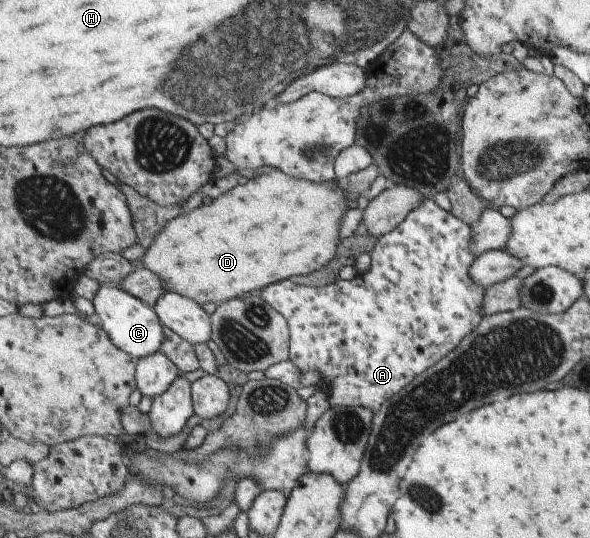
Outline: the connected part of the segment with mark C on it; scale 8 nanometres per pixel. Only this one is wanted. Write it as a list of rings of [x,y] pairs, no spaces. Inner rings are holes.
[[[102,284],[93,301],[96,314],[100,318],[102,328],[123,351],[131,354],[136,360],[161,351],[164,339],[164,324],[160,315],[145,300],[129,293],[118,284]]]

